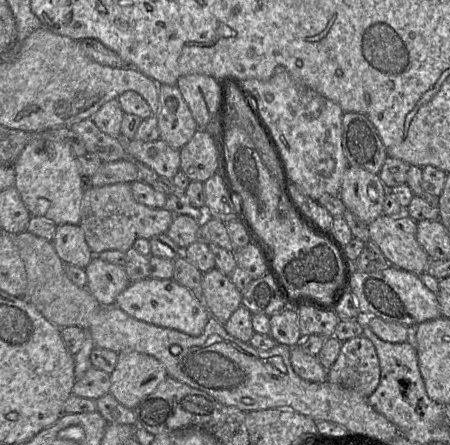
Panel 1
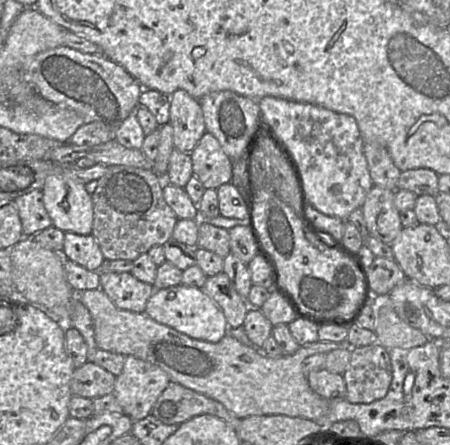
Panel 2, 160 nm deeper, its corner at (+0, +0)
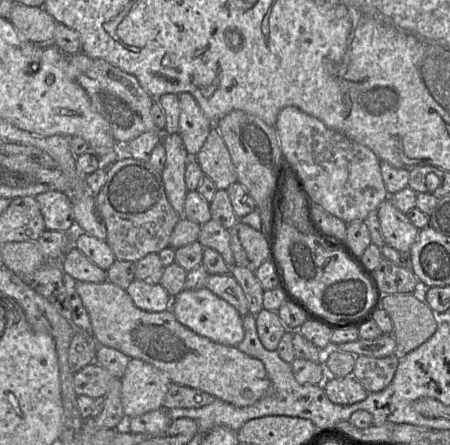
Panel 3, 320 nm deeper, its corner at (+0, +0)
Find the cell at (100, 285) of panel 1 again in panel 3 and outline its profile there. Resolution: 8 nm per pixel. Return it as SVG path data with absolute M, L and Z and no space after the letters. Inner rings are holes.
M134 279L125 290L141 310L162 312L170 309L172 297L159 283Z

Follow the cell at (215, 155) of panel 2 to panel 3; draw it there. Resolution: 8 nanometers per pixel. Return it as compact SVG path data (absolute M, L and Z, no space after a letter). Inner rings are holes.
M214 123L195 159L203 174L213 181L217 190L226 190L237 181L237 173L231 156Z

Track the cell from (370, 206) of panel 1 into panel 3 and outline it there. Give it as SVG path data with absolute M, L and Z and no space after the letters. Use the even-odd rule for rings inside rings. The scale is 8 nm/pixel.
M387 198L376 210L385 243L401 252L409 252L419 229Z

